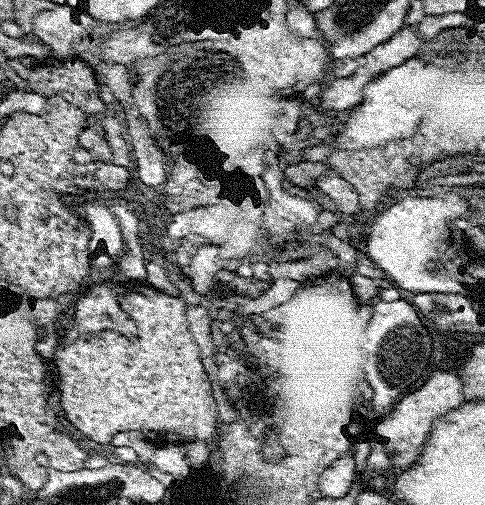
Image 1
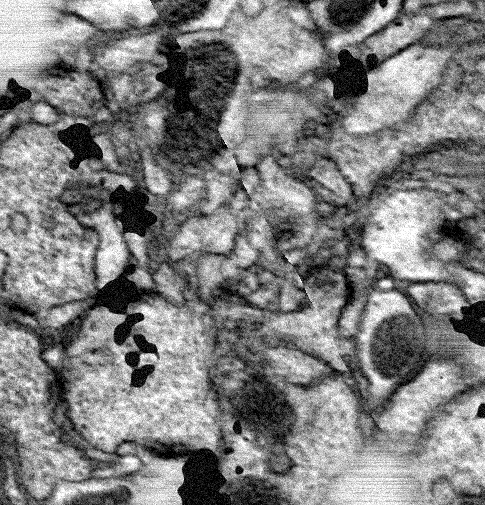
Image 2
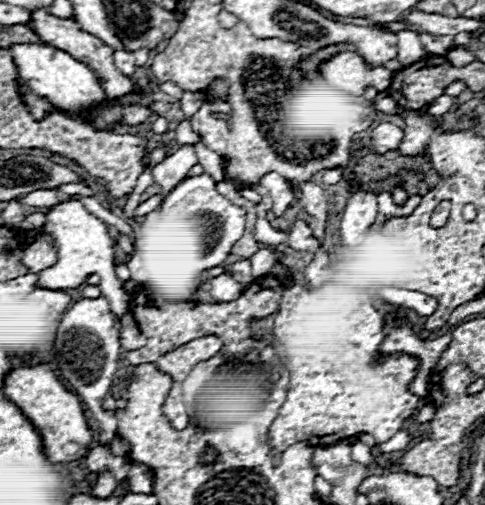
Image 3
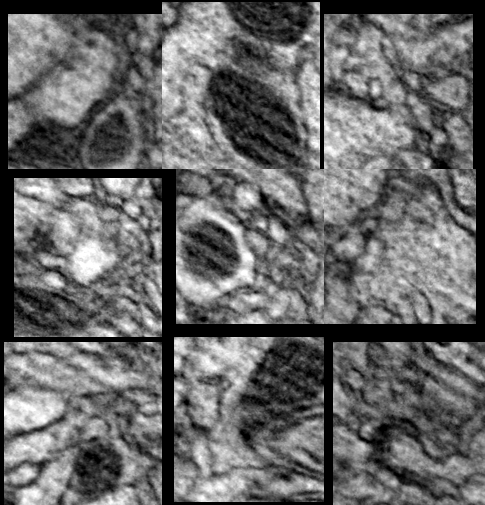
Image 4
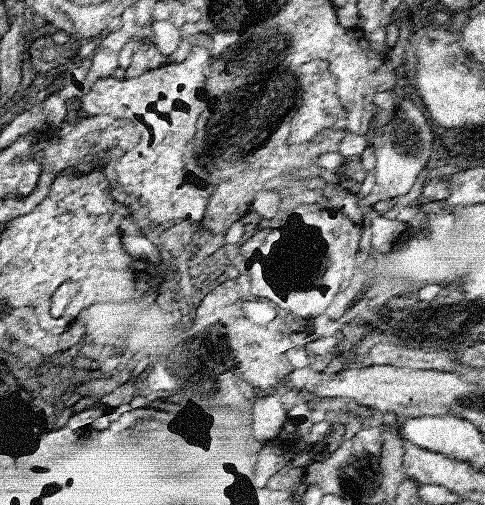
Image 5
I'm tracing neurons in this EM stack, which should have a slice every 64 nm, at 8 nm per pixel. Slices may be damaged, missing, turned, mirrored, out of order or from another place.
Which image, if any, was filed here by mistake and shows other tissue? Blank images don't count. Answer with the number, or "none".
none

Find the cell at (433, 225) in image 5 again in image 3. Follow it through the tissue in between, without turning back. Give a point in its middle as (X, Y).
(41, 254)

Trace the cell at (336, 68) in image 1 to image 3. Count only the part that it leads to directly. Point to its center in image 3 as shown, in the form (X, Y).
(125, 63)

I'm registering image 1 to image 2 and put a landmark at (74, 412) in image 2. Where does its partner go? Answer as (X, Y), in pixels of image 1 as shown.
(68, 402)

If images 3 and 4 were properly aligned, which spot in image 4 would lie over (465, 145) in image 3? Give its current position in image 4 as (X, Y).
(455, 399)

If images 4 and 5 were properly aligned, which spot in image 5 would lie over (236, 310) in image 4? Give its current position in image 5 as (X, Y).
(267, 321)

